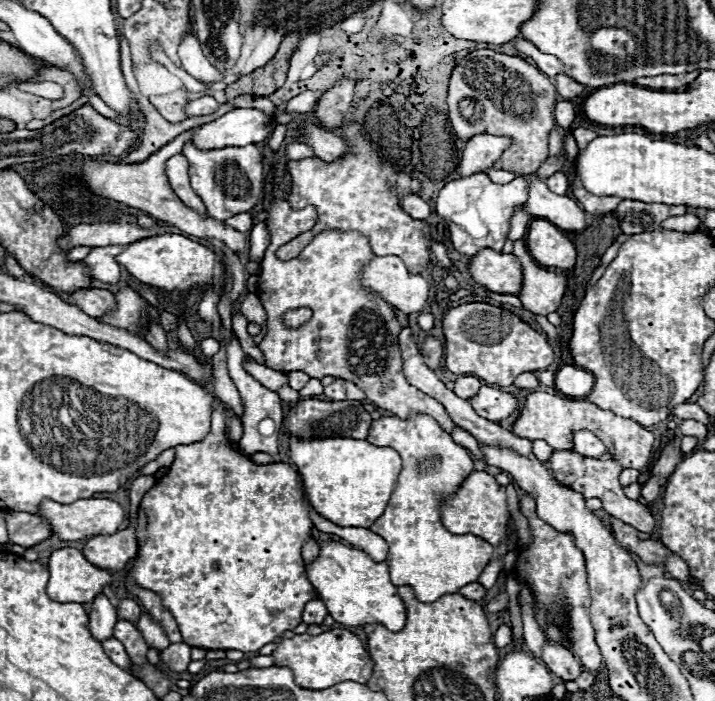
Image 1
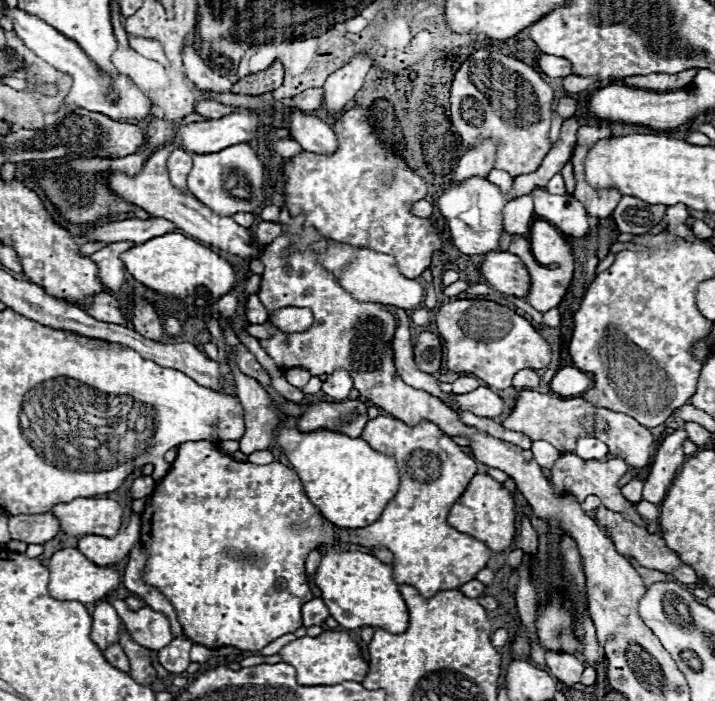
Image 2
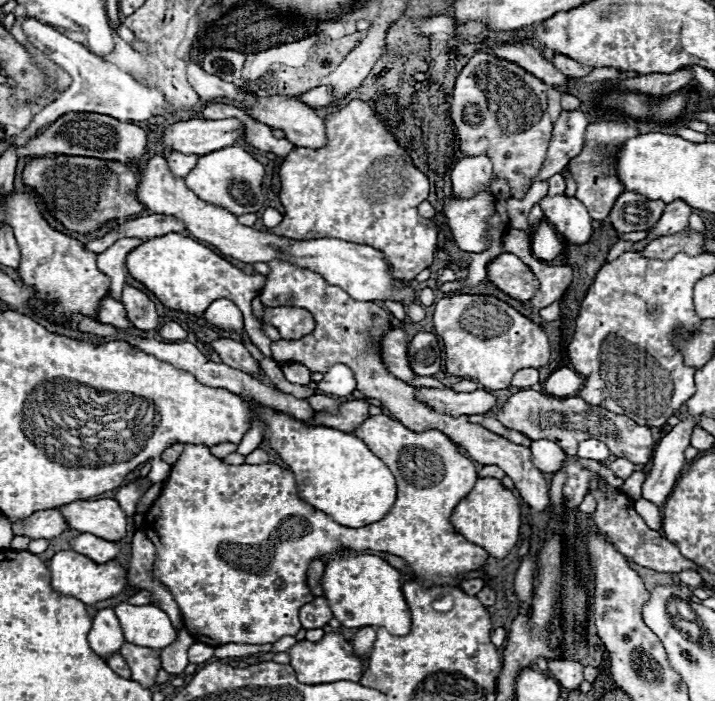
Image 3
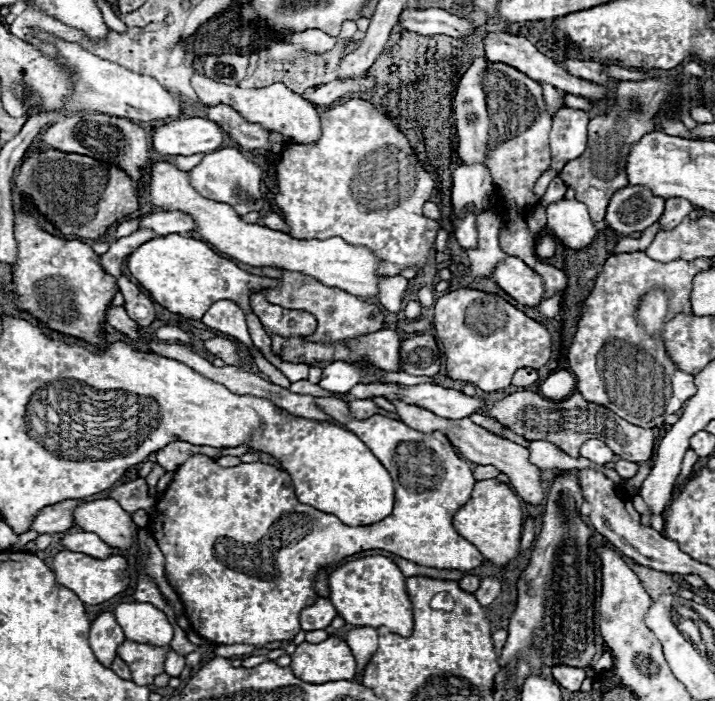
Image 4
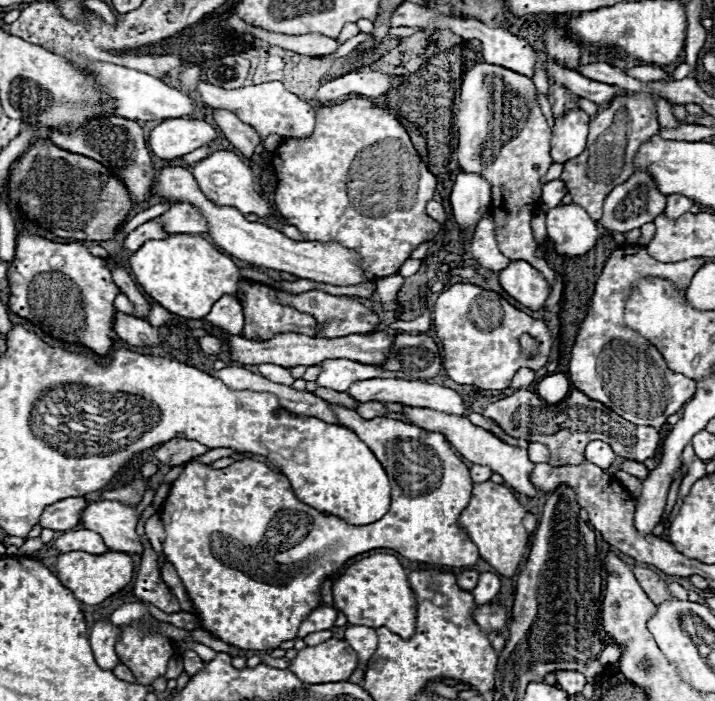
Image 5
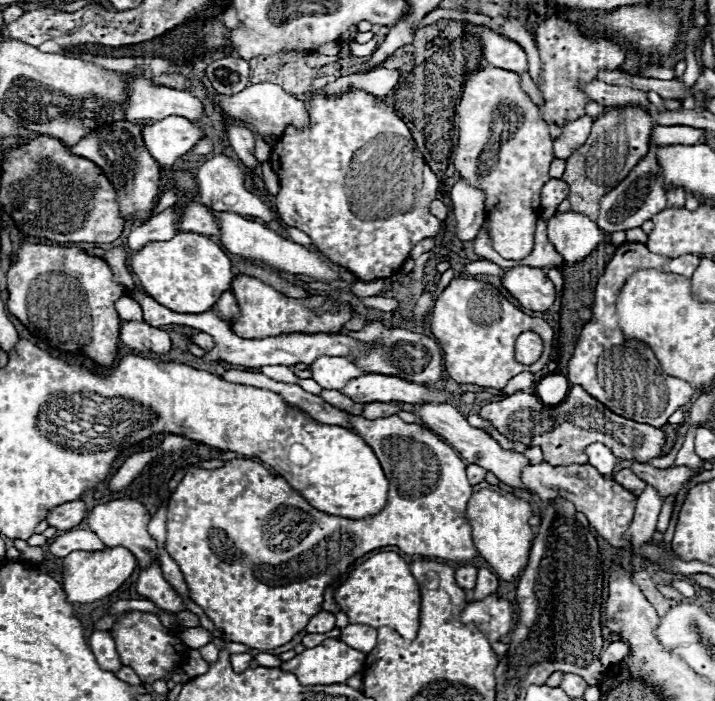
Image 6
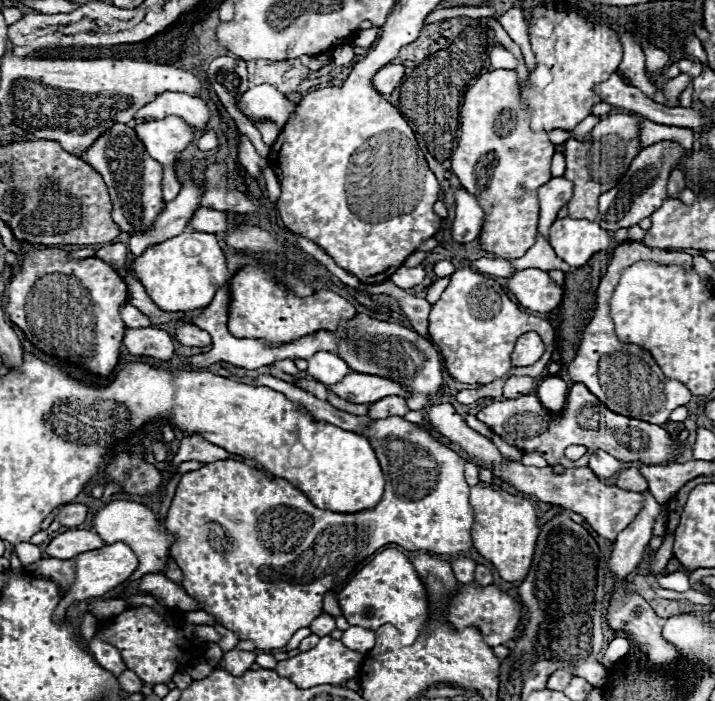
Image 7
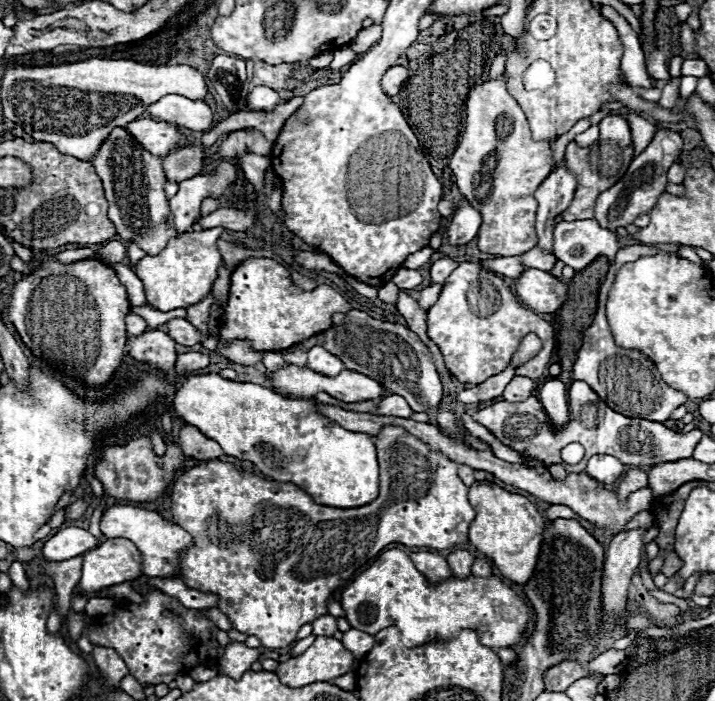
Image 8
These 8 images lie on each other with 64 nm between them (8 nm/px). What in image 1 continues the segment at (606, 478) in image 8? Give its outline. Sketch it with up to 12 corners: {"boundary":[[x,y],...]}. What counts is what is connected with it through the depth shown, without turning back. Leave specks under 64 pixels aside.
{"boundary":[[574,432],[574,450],[600,458],[606,446],[592,432]]}

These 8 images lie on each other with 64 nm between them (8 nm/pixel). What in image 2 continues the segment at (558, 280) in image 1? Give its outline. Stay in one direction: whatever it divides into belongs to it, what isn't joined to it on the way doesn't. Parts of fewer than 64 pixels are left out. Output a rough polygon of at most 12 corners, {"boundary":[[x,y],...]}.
{"boundary":[[512,236],[510,252],[530,274],[524,300],[538,312],[556,308],[572,268],[538,264],[526,236]]}

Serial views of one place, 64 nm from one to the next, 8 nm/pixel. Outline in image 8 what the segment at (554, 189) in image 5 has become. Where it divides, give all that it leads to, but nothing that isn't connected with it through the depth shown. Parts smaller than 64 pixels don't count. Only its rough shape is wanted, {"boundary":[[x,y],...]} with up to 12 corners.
{"boundary":[[564,164],[536,190],[538,246],[552,252],[554,218],[570,206],[576,178]]}

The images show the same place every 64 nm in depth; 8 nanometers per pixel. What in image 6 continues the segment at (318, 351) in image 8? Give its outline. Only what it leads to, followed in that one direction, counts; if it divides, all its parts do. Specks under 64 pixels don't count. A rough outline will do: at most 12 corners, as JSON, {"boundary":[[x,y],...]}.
{"boundary":[[320,356],[312,378],[328,390],[366,374],[342,356]]}

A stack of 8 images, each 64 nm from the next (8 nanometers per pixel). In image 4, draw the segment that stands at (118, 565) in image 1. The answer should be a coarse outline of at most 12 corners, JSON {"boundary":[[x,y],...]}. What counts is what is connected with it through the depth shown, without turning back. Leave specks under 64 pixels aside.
{"boundary":[[92,532],[68,534],[66,550],[104,560],[116,550]]}

